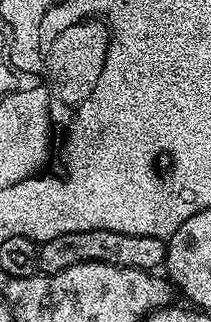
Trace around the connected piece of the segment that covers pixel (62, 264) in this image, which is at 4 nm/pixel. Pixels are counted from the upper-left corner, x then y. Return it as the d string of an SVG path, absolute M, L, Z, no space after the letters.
M78 230L74 234L58 234L58 238L50 238L40 244L40 272L53 276L62 270L70 270L70 266L86 262L156 270L163 265L165 247L165 241L159 236L118 234L114 230Z

